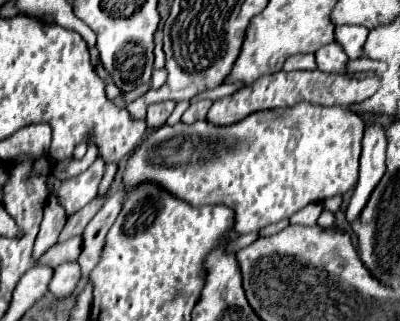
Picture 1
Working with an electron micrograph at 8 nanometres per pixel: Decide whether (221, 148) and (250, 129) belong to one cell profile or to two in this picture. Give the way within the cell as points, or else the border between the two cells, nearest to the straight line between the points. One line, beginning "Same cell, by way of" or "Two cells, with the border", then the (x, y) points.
Same cell, by way of (239, 146)

